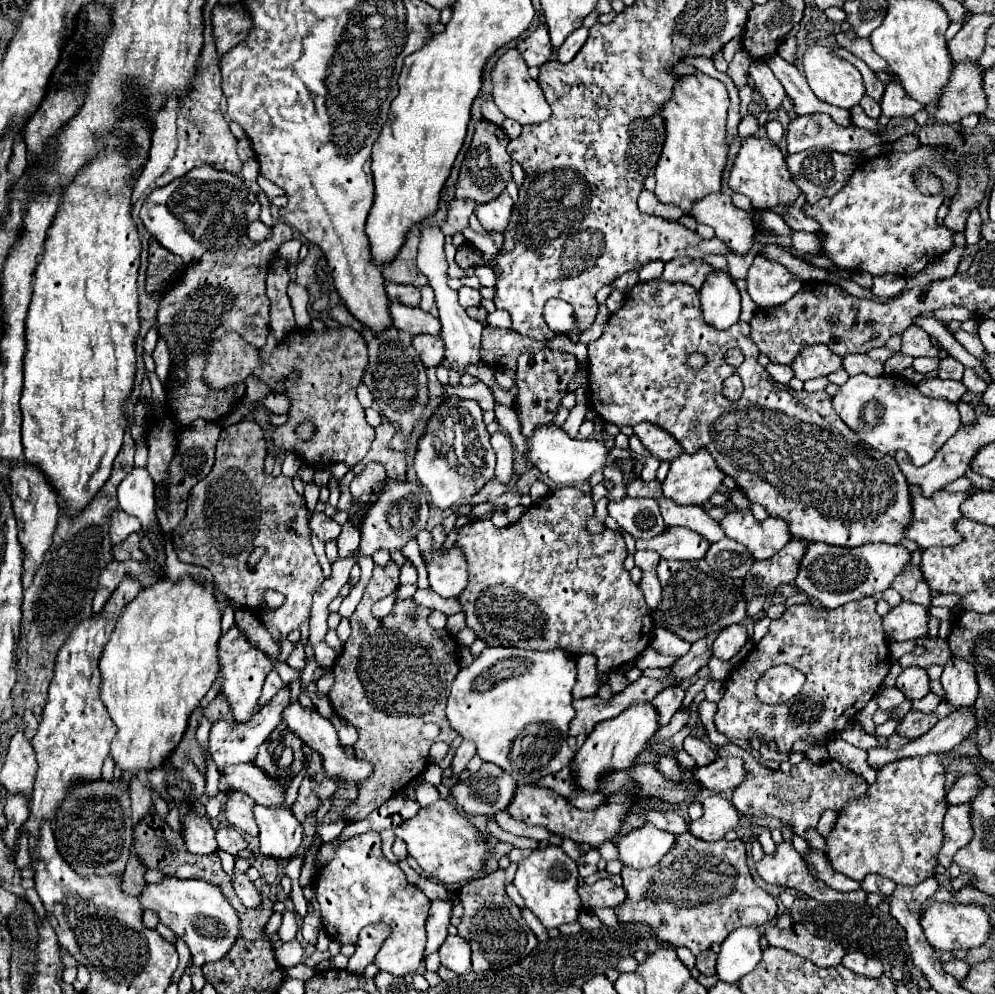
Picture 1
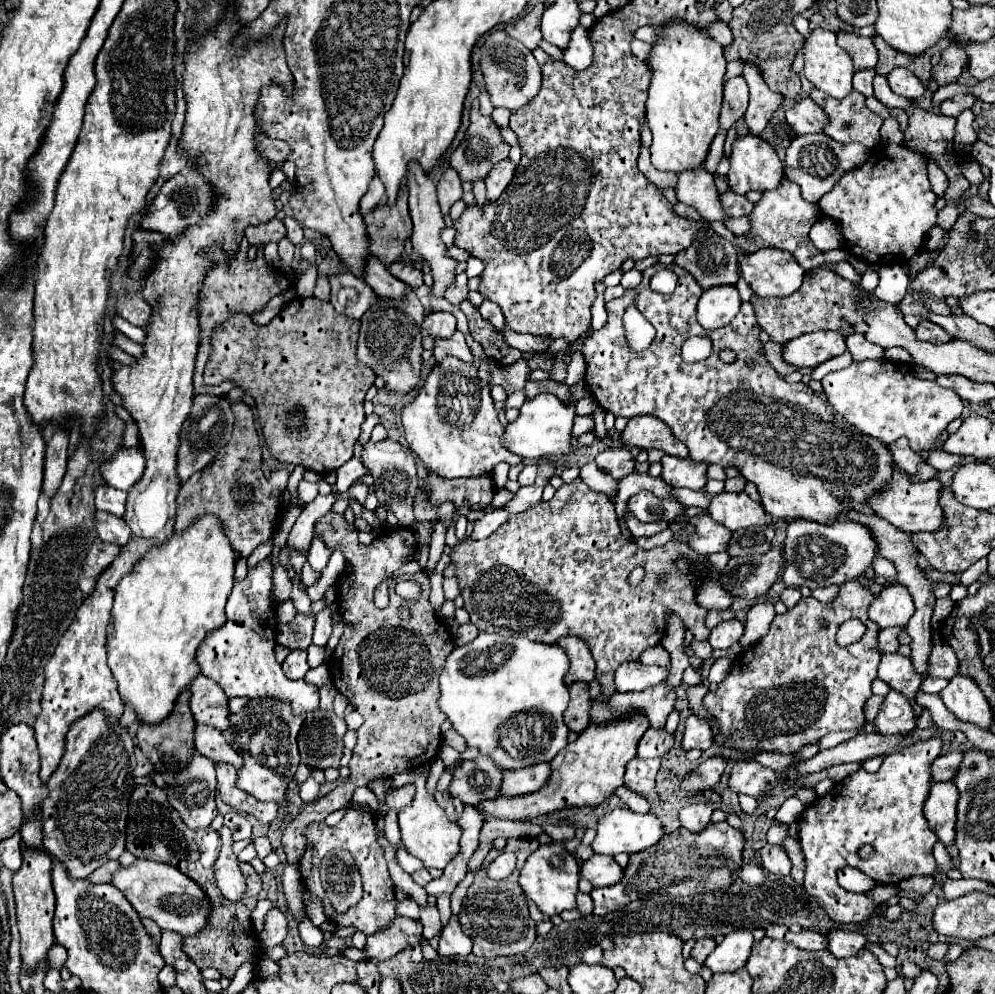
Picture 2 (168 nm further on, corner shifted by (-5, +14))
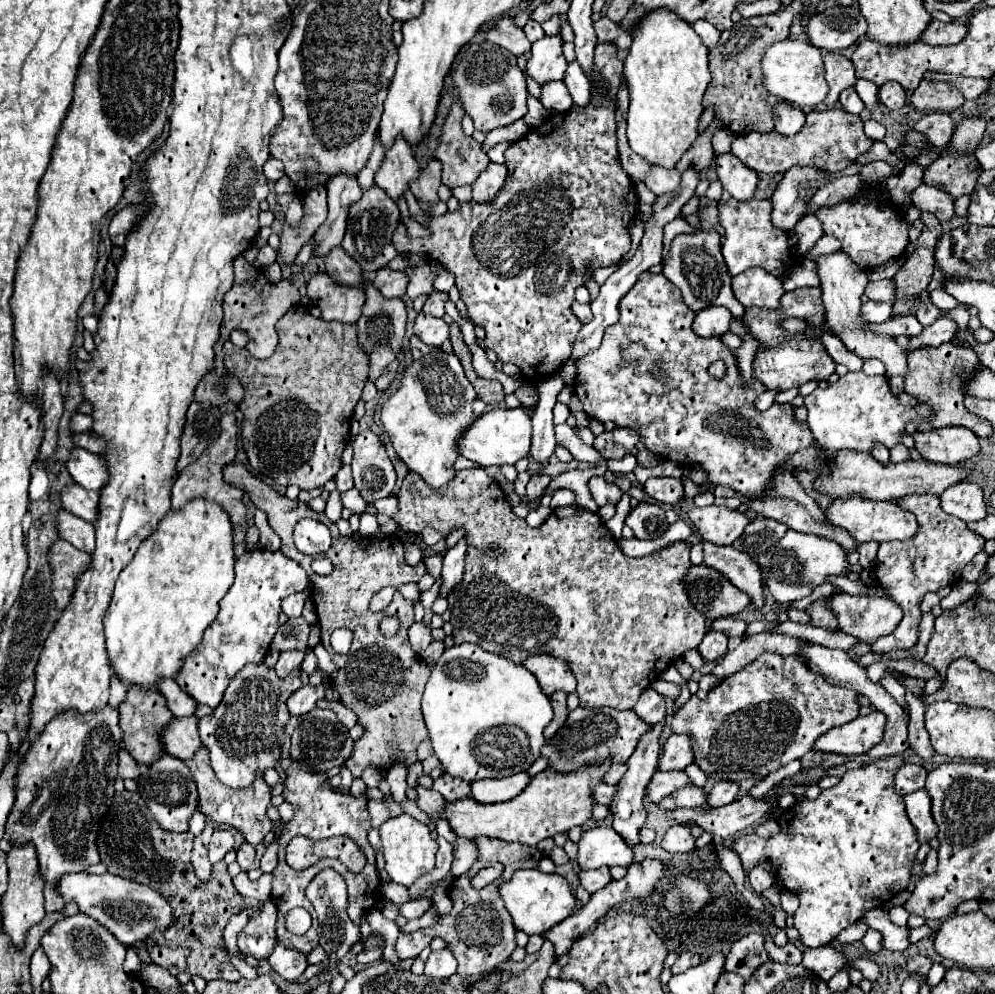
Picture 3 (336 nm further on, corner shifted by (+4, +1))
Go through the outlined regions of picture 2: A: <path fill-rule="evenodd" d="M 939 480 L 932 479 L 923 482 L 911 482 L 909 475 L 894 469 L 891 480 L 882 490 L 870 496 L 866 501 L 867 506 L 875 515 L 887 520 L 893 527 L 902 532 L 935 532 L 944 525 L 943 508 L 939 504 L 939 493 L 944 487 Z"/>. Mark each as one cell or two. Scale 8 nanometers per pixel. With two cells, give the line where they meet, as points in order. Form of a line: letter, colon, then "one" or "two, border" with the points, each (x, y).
A: one

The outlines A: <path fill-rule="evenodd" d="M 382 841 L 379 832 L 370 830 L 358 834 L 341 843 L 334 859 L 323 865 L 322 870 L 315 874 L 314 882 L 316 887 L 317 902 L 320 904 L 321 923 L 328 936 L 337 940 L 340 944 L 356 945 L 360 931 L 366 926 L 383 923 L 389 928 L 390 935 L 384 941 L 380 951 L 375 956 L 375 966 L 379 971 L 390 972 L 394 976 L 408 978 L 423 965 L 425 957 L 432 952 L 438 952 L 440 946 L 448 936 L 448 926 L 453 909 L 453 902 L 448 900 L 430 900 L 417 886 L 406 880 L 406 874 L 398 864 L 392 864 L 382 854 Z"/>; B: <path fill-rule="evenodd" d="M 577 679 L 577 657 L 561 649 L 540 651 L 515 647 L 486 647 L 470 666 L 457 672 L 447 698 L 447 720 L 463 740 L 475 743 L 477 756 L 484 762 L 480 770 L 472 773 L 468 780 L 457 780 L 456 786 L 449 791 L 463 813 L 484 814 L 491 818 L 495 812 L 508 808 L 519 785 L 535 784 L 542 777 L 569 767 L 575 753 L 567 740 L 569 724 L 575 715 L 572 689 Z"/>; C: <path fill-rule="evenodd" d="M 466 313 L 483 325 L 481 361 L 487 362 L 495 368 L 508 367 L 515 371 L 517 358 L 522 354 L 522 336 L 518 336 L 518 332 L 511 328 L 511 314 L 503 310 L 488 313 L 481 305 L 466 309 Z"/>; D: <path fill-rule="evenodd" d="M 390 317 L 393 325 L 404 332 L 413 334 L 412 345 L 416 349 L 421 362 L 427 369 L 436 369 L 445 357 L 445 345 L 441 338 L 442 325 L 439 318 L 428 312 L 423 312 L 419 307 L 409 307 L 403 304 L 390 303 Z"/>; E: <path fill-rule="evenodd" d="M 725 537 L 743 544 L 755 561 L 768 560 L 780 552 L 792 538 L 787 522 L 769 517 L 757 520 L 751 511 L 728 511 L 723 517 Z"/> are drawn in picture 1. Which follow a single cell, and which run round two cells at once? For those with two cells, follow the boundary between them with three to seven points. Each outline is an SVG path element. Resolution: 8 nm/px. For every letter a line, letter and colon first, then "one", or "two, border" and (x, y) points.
A: two, border (432, 901), (426, 919), (426, 940), (423, 949), (425, 956)
B: two, border (484, 762), (490, 761), (495, 763), (519, 784)
C: two, border (488, 313), (486, 320), (491, 325), (495, 327), (510, 327)
D: two, border (413, 336), (418, 333), (429, 333), (440, 337)
E: one

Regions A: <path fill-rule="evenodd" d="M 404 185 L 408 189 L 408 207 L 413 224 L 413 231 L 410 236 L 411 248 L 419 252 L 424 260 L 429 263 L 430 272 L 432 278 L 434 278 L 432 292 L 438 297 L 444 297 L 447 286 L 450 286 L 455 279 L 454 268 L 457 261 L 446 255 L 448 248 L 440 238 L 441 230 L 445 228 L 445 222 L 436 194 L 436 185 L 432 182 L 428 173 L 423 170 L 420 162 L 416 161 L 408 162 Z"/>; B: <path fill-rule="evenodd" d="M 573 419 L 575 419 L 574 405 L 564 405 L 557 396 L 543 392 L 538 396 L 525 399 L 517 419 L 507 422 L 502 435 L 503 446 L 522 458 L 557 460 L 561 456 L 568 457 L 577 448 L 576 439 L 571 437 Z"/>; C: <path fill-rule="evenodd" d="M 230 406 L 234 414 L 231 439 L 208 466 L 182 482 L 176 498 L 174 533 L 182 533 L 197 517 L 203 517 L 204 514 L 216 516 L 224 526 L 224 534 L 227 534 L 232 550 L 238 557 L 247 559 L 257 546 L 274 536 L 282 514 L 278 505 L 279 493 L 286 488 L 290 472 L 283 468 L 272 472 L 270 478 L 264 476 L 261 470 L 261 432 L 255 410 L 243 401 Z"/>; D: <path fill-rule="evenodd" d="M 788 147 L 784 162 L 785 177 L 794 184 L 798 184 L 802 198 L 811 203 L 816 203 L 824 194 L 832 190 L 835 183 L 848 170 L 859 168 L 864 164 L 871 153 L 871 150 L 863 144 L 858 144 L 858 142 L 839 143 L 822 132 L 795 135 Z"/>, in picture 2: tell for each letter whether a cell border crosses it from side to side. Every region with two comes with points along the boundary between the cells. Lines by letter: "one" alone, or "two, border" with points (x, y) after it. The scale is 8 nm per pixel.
A: one
B: one
C: one
D: one

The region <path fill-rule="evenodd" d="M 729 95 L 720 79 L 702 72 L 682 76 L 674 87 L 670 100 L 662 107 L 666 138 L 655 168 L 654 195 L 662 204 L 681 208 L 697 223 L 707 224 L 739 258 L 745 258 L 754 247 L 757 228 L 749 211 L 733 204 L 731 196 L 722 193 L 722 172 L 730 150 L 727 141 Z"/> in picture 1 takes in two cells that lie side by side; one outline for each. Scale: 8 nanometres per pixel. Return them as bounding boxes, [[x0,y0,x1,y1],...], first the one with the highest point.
[[653,71,730,214],[689,192,757,258]]

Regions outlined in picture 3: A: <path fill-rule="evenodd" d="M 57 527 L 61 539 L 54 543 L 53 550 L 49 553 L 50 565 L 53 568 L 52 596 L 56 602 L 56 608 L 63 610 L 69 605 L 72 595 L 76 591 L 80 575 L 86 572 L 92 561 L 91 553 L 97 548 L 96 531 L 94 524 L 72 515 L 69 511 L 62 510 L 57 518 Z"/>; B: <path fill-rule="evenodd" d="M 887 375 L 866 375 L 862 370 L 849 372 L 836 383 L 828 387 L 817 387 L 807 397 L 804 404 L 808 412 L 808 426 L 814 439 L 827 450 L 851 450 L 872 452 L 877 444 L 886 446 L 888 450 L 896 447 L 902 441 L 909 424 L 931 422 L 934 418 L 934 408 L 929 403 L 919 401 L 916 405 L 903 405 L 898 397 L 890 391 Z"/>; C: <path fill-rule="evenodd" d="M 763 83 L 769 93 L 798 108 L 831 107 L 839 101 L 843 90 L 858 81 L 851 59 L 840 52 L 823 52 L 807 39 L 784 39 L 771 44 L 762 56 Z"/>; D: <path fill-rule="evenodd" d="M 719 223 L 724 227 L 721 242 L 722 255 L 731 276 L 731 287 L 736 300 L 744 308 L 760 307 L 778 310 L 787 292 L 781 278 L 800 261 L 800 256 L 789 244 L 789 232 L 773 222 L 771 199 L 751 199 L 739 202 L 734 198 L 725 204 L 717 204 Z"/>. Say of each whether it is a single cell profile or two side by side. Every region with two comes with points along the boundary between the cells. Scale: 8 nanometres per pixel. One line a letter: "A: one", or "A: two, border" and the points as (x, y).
A: two, border (61, 538), (64, 538), (79, 550), (85, 550), (90, 553)
B: one
C: two, border (824, 53), (822, 55), (822, 63), (825, 81), (828, 85), (824, 105)
D: two, border (731, 276), (750, 266), (761, 266), (780, 278)

